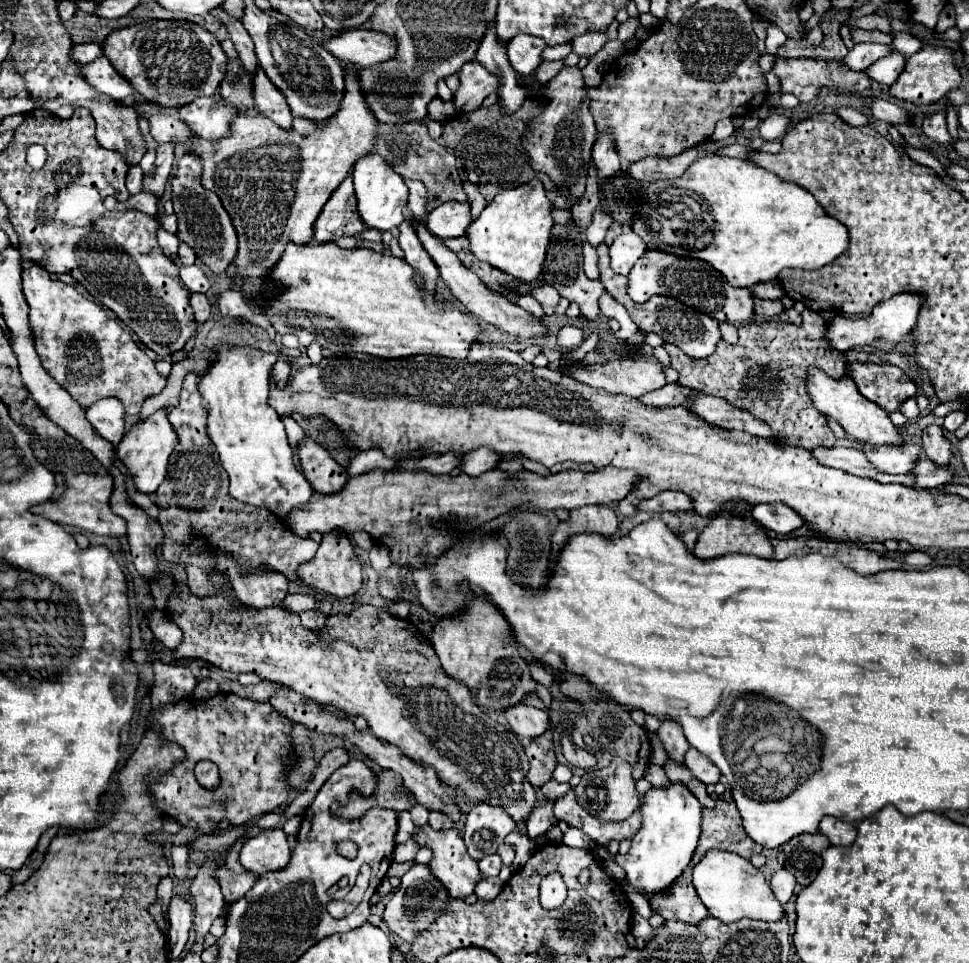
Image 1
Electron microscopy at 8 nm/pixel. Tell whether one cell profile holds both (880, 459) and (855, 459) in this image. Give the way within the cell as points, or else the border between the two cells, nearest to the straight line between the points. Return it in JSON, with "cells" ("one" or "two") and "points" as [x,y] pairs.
{"cells":"two","points":[[861,449],[866,454],[868,462],[878,472],[889,475],[909,475]]}

